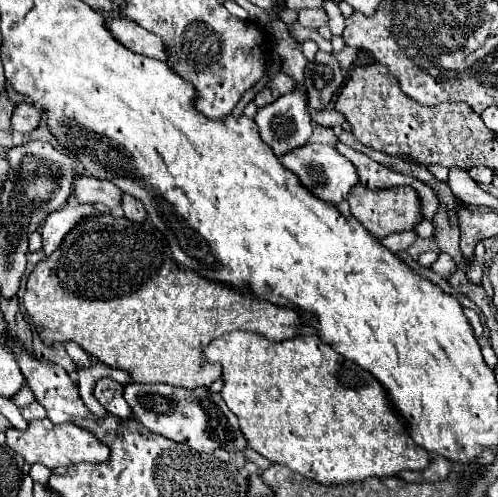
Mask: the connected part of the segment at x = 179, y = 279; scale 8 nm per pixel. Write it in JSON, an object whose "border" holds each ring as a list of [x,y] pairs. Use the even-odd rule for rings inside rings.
{"border":[[[111,214],[97,220],[85,220],[79,224],[61,246],[41,260],[27,278],[27,290],[23,296],[23,308],[35,324],[35,330],[45,346],[75,342],[89,356],[97,358],[105,366],[125,370],[131,382],[145,384],[171,384],[181,388],[199,388],[213,384],[221,376],[221,368],[201,370],[203,348],[217,336],[233,330],[247,330],[265,336],[267,340],[293,338],[303,326],[297,312],[275,306],[271,302],[259,302],[241,296],[227,284],[217,284],[201,278],[191,268],[177,264],[171,256],[165,236],[155,230],[151,222],[131,222],[127,218],[115,218]]]}

